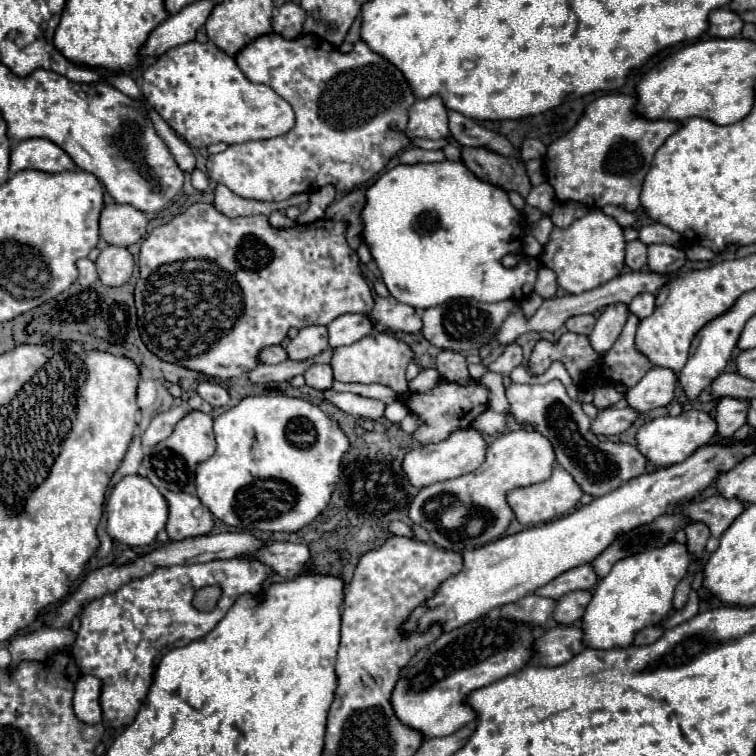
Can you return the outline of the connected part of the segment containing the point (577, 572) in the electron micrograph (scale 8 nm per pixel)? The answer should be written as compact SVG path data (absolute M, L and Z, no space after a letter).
M580 565L574 567L562 575L558 575L554 581L550 581L548 585L536 589L536 595L540 597L550 597L550 599L560 599L562 595L570 593L570 591L578 591L578 589L594 589L598 577L592 569L592 565Z

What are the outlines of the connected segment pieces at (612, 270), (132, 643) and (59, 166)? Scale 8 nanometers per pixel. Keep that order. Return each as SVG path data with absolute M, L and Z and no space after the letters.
M594 209L588 215L576 219L570 227L552 229L552 235L540 255L540 263L556 273L558 285L564 291L578 295L620 275L624 269L624 247L626 241L622 227L600 209Z
M226 559L226 561L208 561L208 563L194 563L194 565L168 565L168 567L156 567L156 571L152 571L150 575L132 579L126 585L122 585L118 591L106 593L104 597L90 601L84 607L80 617L80 631L72 647L72 655L76 657L76 663L84 675L94 675L104 683L102 685L102 711L104 711L102 723L112 729L128 727L134 721L142 703L146 701L164 645L180 645L180 643L190 643L204 637L226 615L226 611L236 603L240 595L244 593L250 593L254 597L262 595L262 585L272 575L274 571L258 559L250 559L250 561Z
M24 139L16 143L10 153L10 173L18 173L22 169L60 173L76 169L76 165L56 143L48 139Z

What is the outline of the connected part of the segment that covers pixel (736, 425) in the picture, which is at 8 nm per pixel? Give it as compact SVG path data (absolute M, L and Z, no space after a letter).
M730 397L720 399L718 411L716 411L716 417L714 417L718 437L730 439L746 423L746 411L748 411L748 401L730 399Z

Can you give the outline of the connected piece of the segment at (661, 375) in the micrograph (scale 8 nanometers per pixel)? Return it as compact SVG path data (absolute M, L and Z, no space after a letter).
M666 367L650 369L634 387L626 391L626 403L638 413L664 407L672 401L676 389L676 375Z

